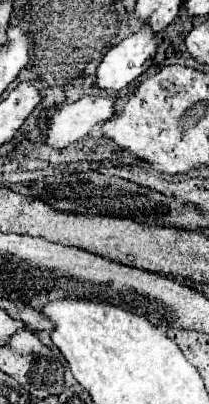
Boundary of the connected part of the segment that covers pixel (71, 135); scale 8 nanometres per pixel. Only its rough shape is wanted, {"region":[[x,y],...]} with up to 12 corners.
{"region":[[86,95],[52,119],[54,149],[84,139],[114,115],[116,99]]}

